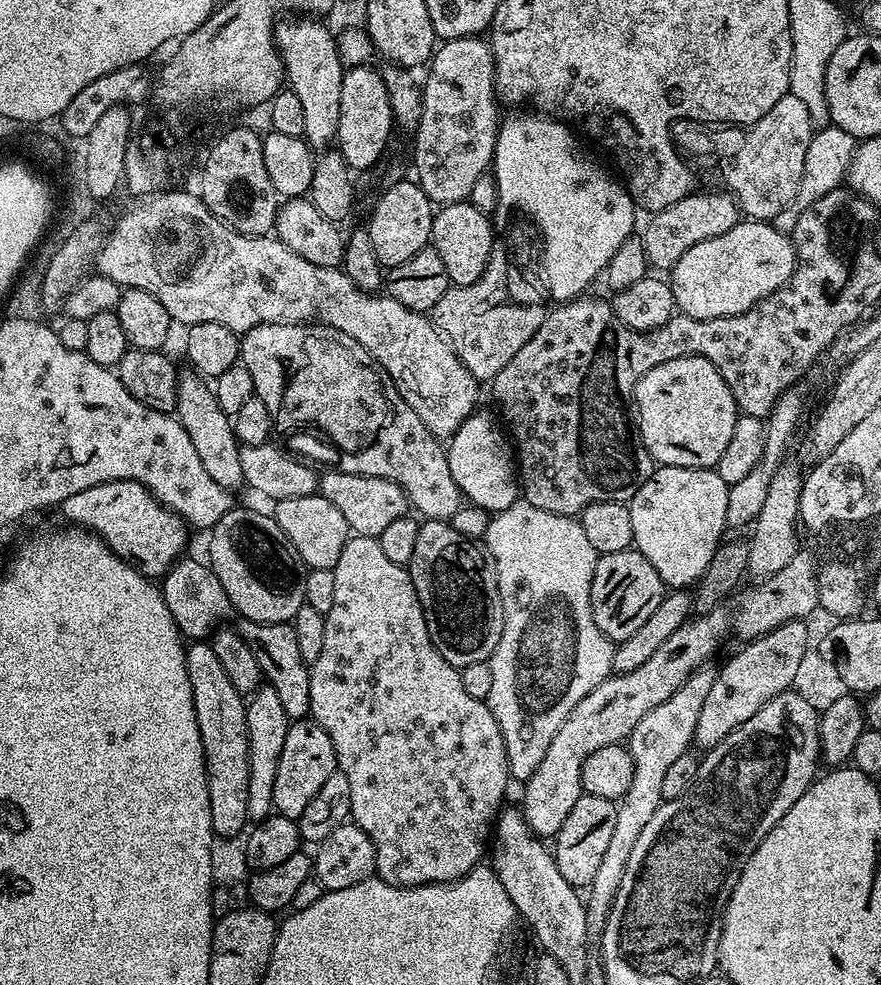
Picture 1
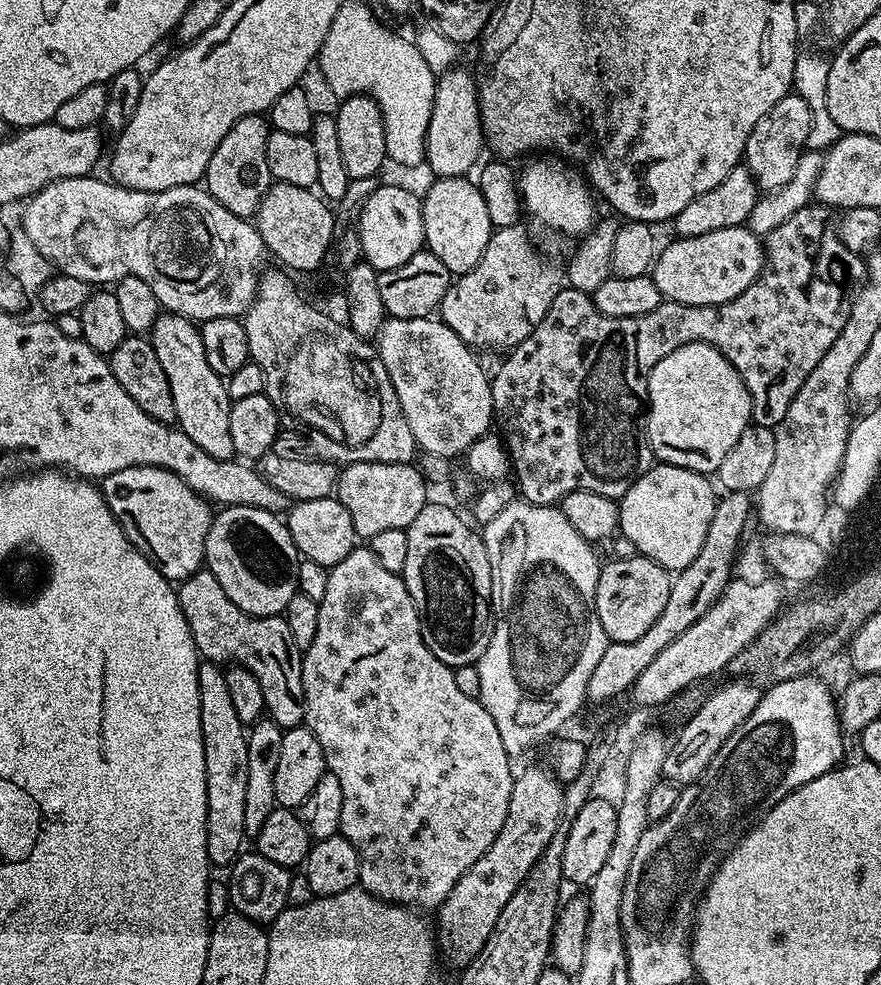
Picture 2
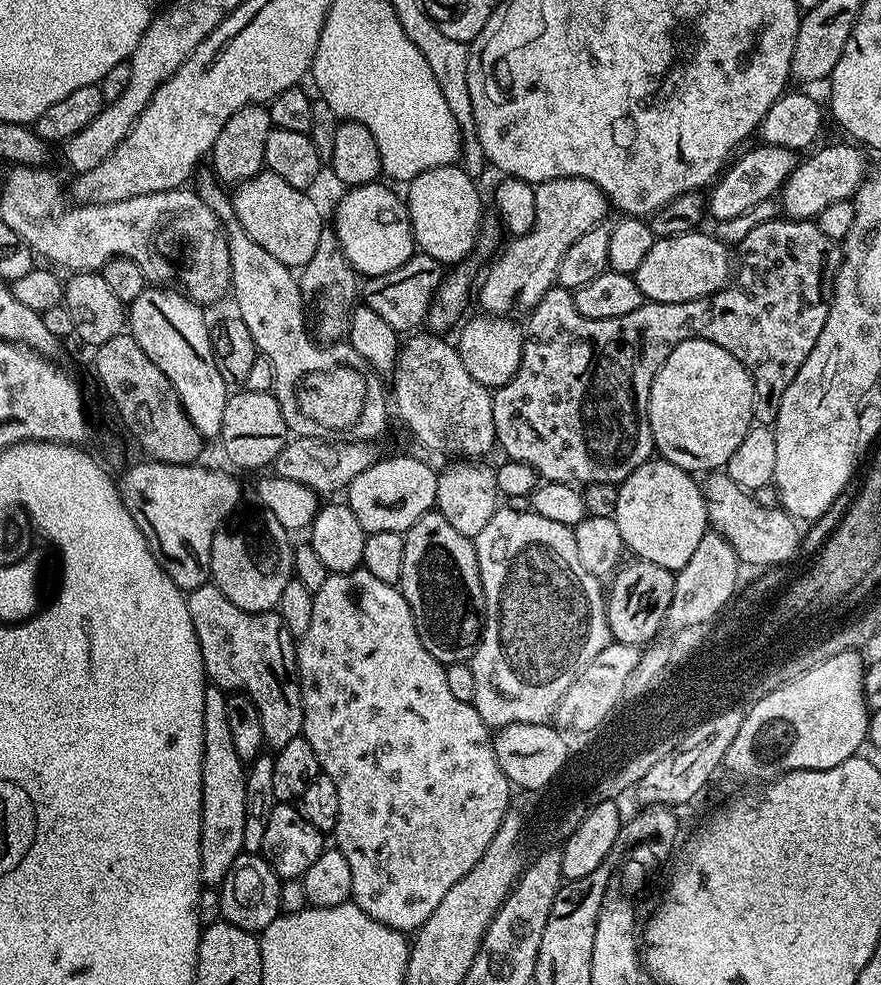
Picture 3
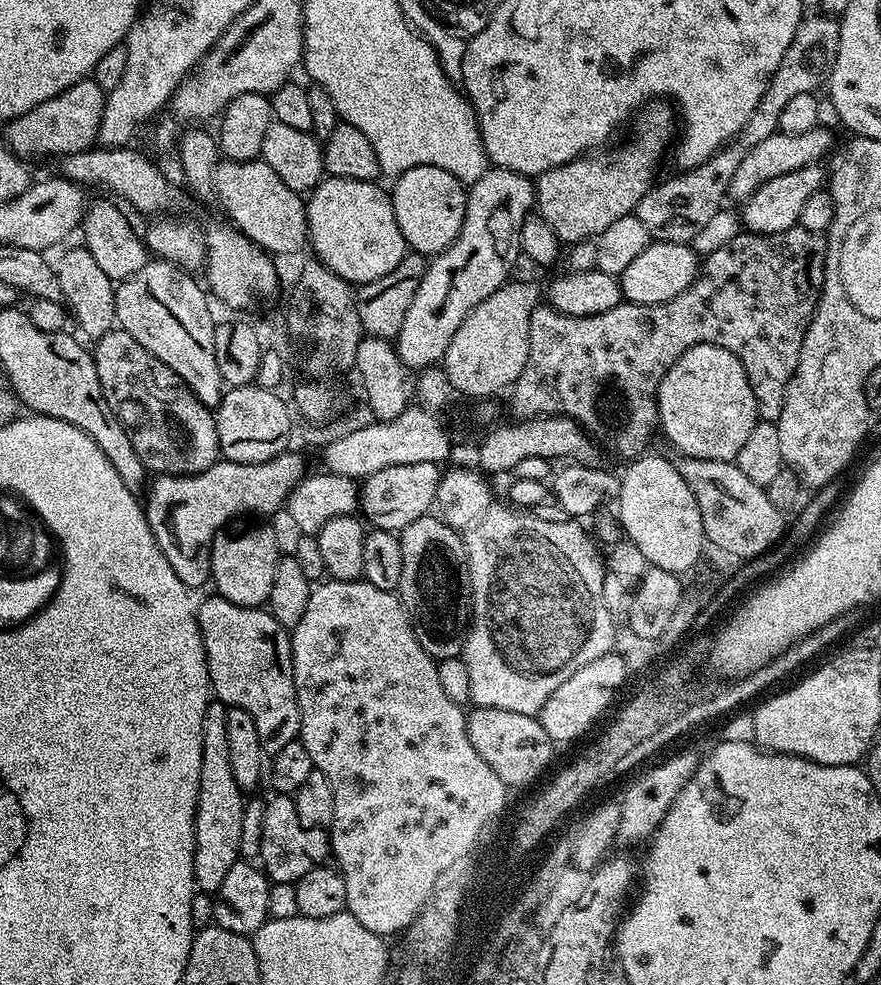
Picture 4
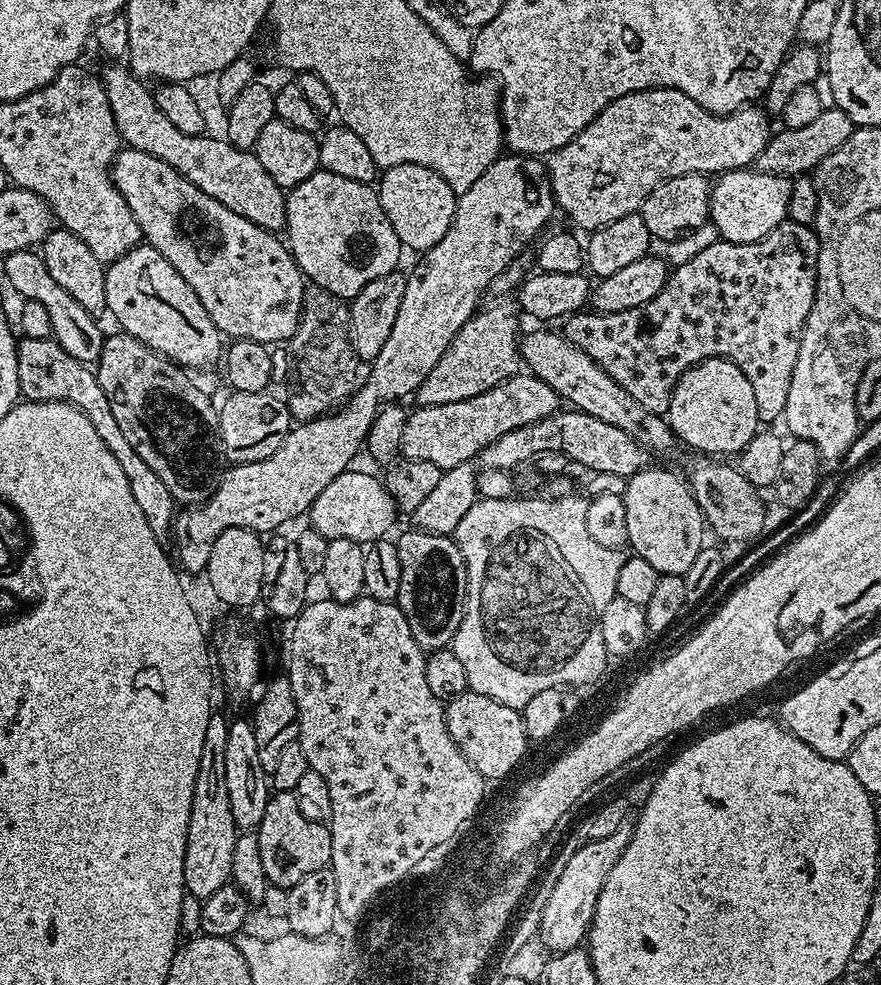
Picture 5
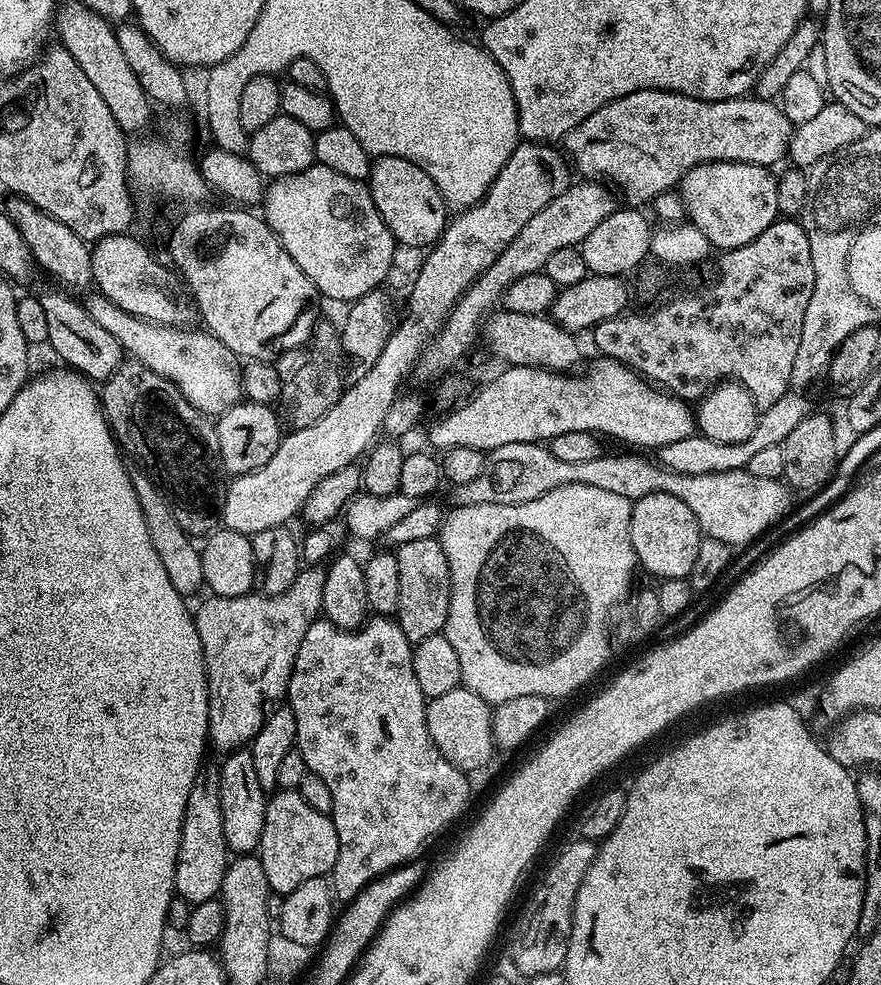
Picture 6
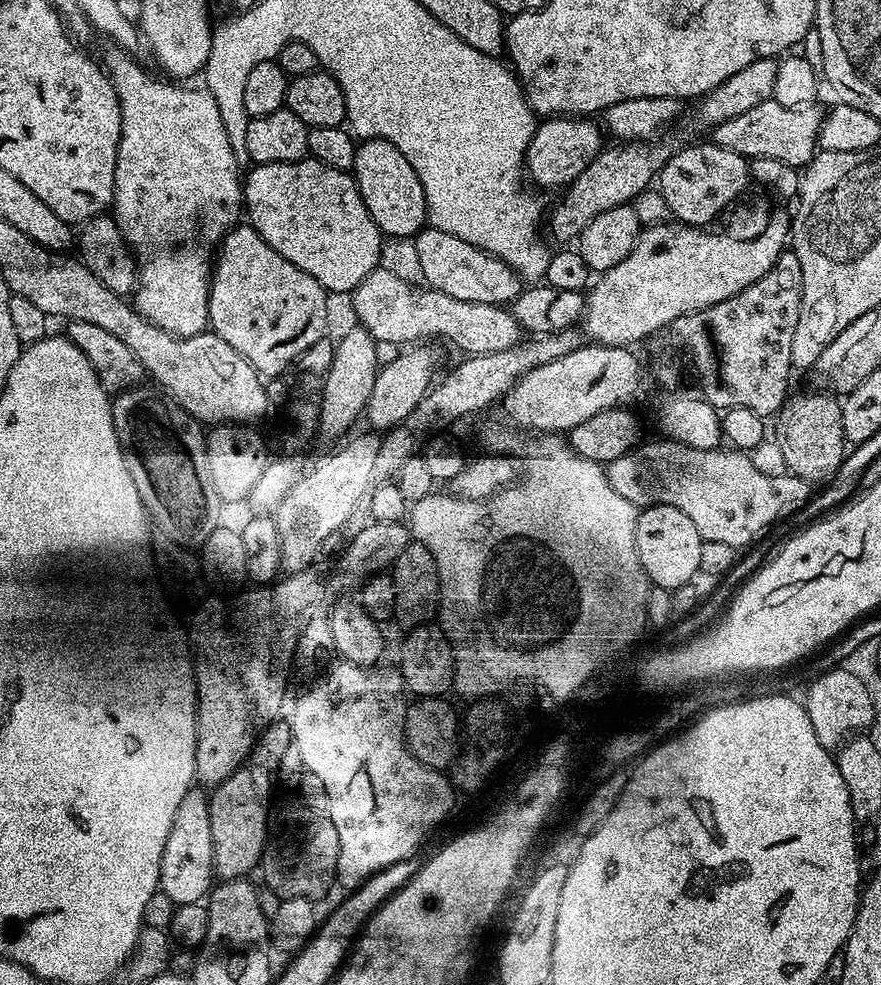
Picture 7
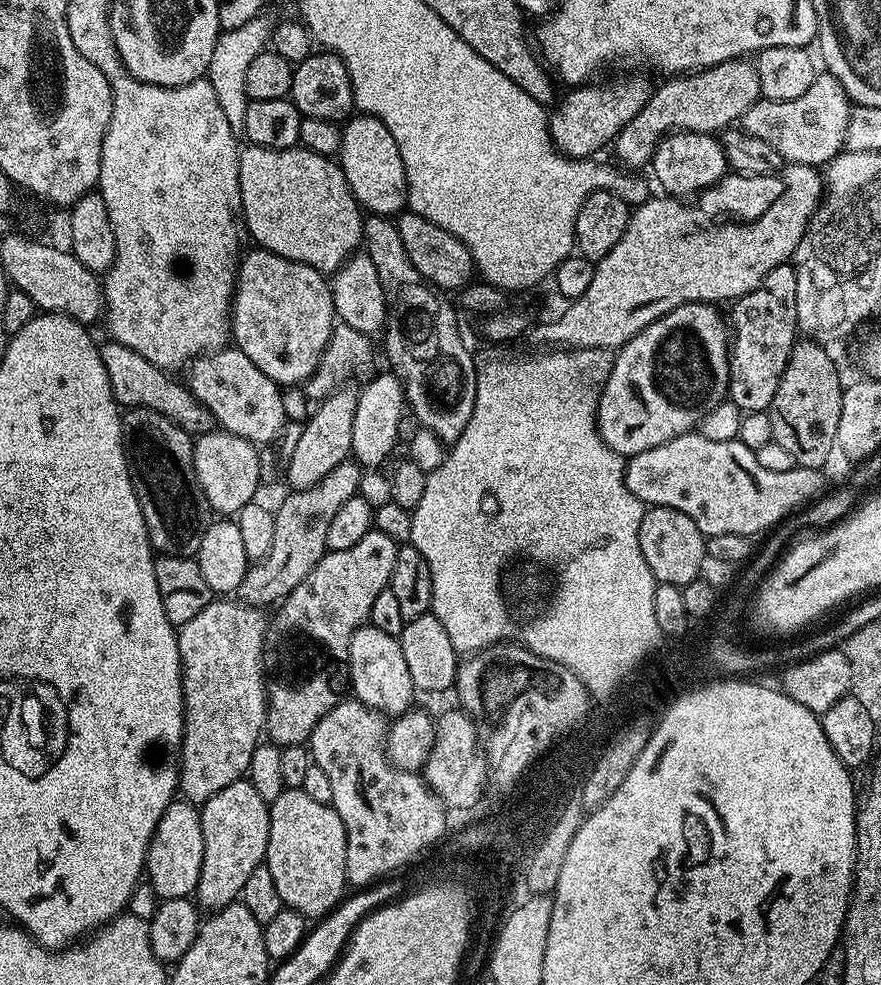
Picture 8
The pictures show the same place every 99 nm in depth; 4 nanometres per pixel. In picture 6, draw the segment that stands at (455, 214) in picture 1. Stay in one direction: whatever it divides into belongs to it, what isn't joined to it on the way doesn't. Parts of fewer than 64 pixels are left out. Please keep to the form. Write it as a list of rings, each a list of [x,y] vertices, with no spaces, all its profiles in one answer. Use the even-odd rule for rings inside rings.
[[[377,156],[366,183],[374,198],[374,206],[378,206],[378,214],[382,214],[382,222],[386,222],[397,245],[427,249],[444,235],[450,209],[438,186],[434,186],[434,178],[430,178],[422,166],[414,166],[414,162],[397,156]]]

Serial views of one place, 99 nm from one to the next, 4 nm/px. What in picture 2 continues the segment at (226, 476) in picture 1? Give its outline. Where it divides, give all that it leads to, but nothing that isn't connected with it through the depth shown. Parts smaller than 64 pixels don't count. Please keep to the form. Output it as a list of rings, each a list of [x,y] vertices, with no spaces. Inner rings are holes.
[[[165,311],[157,316],[150,333],[152,349],[158,358],[158,366],[170,382],[170,394],[174,398],[175,423],[180,431],[199,446],[210,458],[231,460],[236,456],[234,441],[230,438],[231,397],[225,377],[218,375],[206,362],[206,349],[202,346],[199,327],[184,316]]]

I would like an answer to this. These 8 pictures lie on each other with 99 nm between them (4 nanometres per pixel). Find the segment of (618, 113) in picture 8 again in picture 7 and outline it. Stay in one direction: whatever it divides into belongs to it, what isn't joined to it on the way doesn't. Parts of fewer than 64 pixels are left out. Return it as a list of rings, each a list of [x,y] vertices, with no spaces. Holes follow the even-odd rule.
[[[554,116],[544,118],[536,125],[536,133],[530,138],[528,152],[524,156],[526,176],[529,181],[540,188],[560,188],[572,184],[590,162],[605,147],[605,133],[601,125],[595,124],[592,118],[569,118],[567,116]],[[600,128],[601,132],[600,133]],[[604,135],[604,136],[603,136]],[[540,187],[540,188],[539,188]]]

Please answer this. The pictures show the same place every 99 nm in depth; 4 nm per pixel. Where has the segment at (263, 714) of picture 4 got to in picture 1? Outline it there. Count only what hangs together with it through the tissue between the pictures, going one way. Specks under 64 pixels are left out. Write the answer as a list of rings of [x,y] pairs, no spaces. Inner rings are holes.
[[[188,559],[177,560],[162,577],[162,595],[174,622],[180,628],[181,637],[192,642],[200,642],[209,635],[210,630],[217,627],[218,622],[227,621],[224,619],[227,618],[228,612],[233,611],[233,606],[211,566],[203,559],[200,559],[201,561]],[[241,619],[238,624],[240,636],[254,650],[254,658],[258,658],[258,666],[263,679],[278,693],[282,707],[286,709],[289,721],[303,720],[310,713],[310,665],[298,651],[298,638],[294,638],[291,623],[259,624],[253,620]]]

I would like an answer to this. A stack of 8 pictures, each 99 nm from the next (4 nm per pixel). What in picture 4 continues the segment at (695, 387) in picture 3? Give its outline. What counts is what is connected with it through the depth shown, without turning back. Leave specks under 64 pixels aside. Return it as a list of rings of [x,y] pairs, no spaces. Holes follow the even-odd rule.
[[[699,344],[686,350],[686,354],[682,354],[682,358],[670,366],[656,392],[656,411],[659,431],[664,431],[665,438],[676,447],[679,455],[711,460],[735,461],[738,450],[742,450],[758,419],[754,390],[746,378],[742,362],[738,362],[730,350],[713,344]]]

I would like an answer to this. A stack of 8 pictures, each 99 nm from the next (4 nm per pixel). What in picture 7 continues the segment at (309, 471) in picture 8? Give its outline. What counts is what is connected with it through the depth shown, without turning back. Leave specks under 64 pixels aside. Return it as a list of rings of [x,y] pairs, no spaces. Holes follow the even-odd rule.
[[[354,324],[341,340],[337,341],[330,370],[323,377],[322,392],[320,396],[318,395],[320,405],[318,432],[321,437],[324,435],[328,440],[339,441],[349,435],[348,428],[355,426],[359,416],[361,419],[363,412],[367,409],[369,396],[374,388],[374,380],[380,369],[378,350],[380,350],[378,342],[359,324]]]

